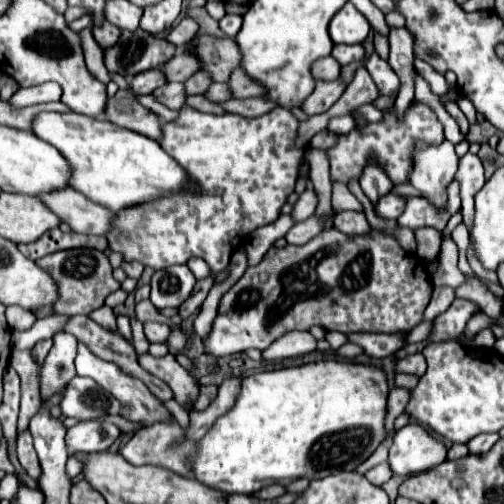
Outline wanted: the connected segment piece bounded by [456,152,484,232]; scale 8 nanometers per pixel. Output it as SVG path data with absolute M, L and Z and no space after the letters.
M466 154L460 158L460 168L456 172L456 178L460 182L460 196L462 196L462 216L468 232L472 230L474 220L474 196L484 186L484 168L476 154Z

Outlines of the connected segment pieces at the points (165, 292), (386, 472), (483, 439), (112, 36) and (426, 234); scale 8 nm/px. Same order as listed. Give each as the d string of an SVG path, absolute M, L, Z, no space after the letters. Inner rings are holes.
M184 264L156 270L150 280L150 302L156 308L178 308L192 294L194 284L196 278Z
M382 462L382 464L378 464L366 472L366 478L376 486L382 486L384 482L388 482L390 476L392 476L392 470L390 470L388 462Z
M480 434L480 436L474 436L472 440L468 440L468 450L470 454L484 454L488 452L496 442L498 442L498 434Z
M104 22L100 28L94 28L92 34L94 34L94 40L102 46L102 48L110 48L112 44L116 44L116 40L120 38L120 28L116 28L114 24L110 22Z
M424 226L424 228L416 228L414 234L416 234L416 244L418 244L418 256L424 260L436 258L440 252L440 244L442 244L440 232Z

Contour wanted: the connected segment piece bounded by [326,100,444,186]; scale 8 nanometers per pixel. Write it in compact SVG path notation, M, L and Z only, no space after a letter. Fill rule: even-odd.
M412 100L402 118L396 116L394 106L384 108L382 114L384 118L380 122L368 122L364 126L356 126L348 134L338 136L336 144L326 150L332 182L348 184L352 178L358 180L368 162L376 160L376 164L386 170L392 184L400 186L408 182L408 174L412 172L414 164L412 154L416 150L416 142L422 140L426 144L440 144L444 140L444 128L440 128L440 122L436 120L436 114L432 112L432 108L428 108L428 104L418 104L418 100Z

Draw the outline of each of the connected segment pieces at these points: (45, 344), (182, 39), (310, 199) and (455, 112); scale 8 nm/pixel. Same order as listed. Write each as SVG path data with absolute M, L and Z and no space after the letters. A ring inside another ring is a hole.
M42 340L42 342L38 342L38 344L34 346L34 350L32 350L34 360L36 360L38 364L42 364L42 362L44 362L44 358L48 356L50 348L52 348L52 340Z
M182 18L182 22L176 26L176 28L172 28L170 30L170 34L168 34L168 40L172 42L172 44L176 44L176 46L184 46L184 44L188 44L190 40L194 40L194 36L198 34L198 22L194 20L194 18Z
M304 190L300 194L300 198L296 200L290 216L294 222L302 222L302 220L310 218L314 214L314 210L316 210L316 194L314 194L314 190Z
M448 102L446 104L446 110L452 114L452 118L460 124L460 132L464 132L464 136L468 134L468 120L466 120L466 116L462 114L462 110L454 104L454 102Z

